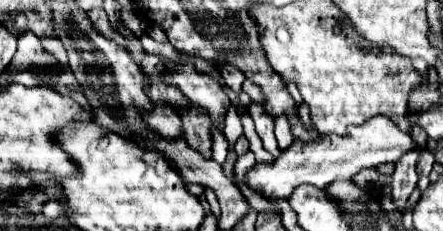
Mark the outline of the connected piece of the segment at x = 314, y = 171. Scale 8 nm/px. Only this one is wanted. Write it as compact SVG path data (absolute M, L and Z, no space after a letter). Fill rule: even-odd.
M374 116L360 126L350 126L346 136L324 134L318 142L294 140L294 144L286 148L274 164L256 164L248 172L246 182L252 190L262 190L262 194L268 198L288 198L300 184L328 188L336 180L350 180L362 168L374 168L384 162L398 162L400 156L414 148L416 146L410 132L402 132L386 116Z

